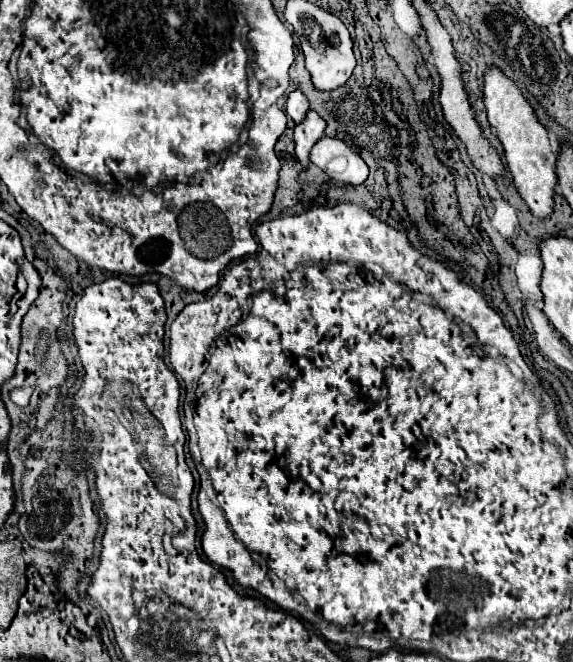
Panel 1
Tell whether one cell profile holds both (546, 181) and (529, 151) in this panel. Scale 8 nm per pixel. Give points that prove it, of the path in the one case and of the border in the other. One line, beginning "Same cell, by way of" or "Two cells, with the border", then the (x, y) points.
Same cell, by way of (546, 180)

